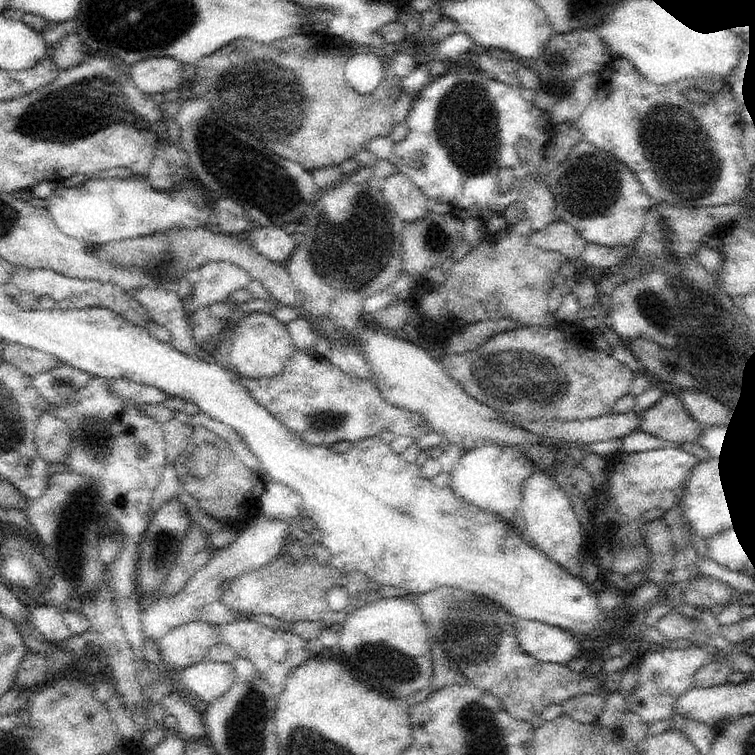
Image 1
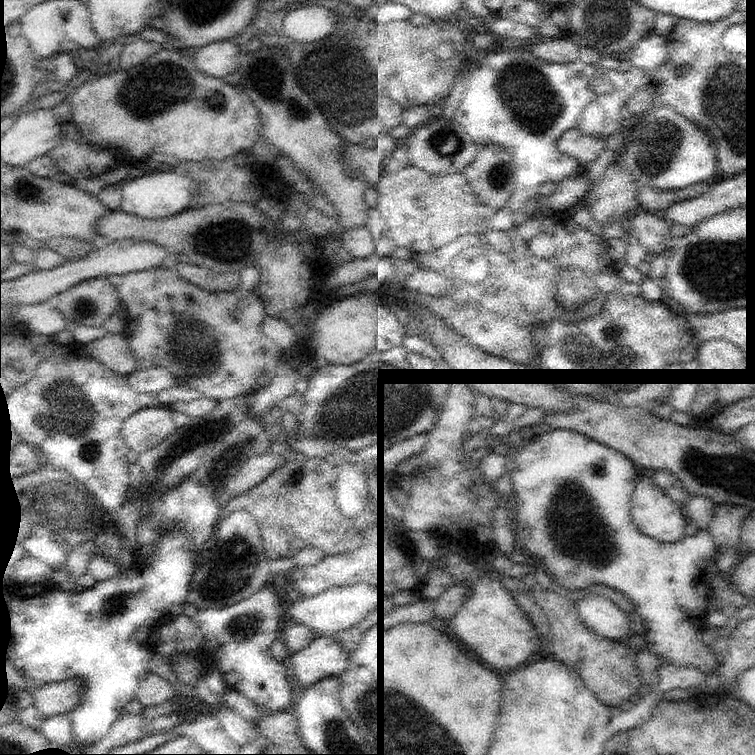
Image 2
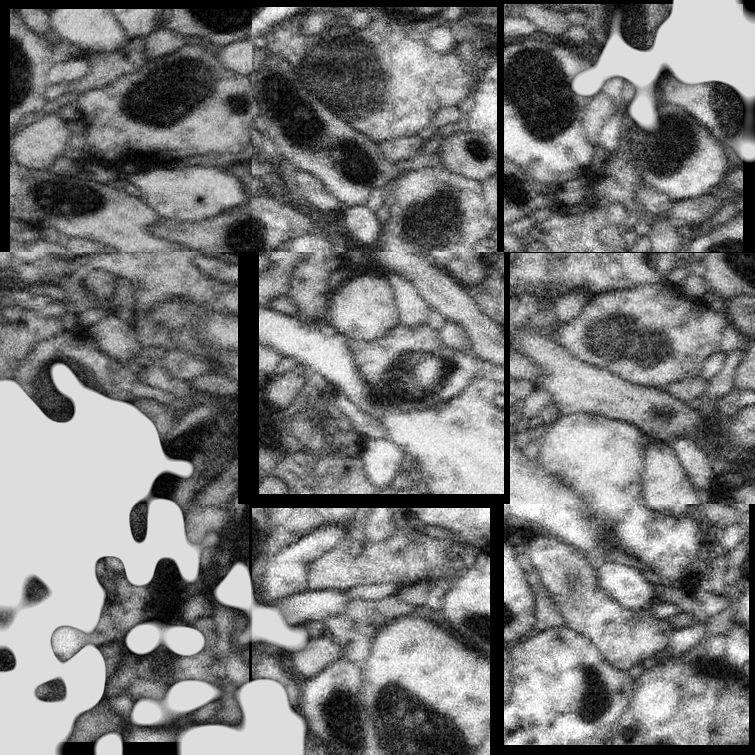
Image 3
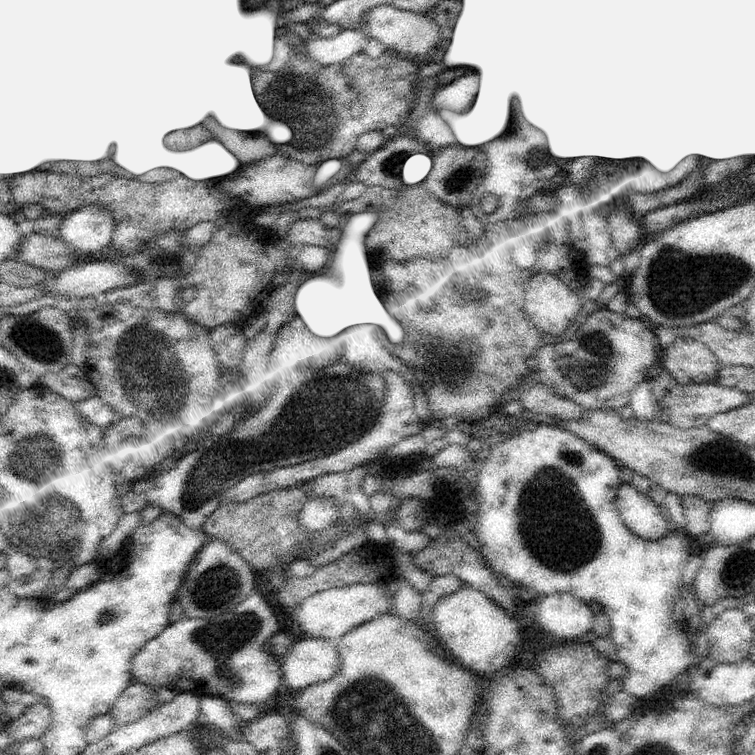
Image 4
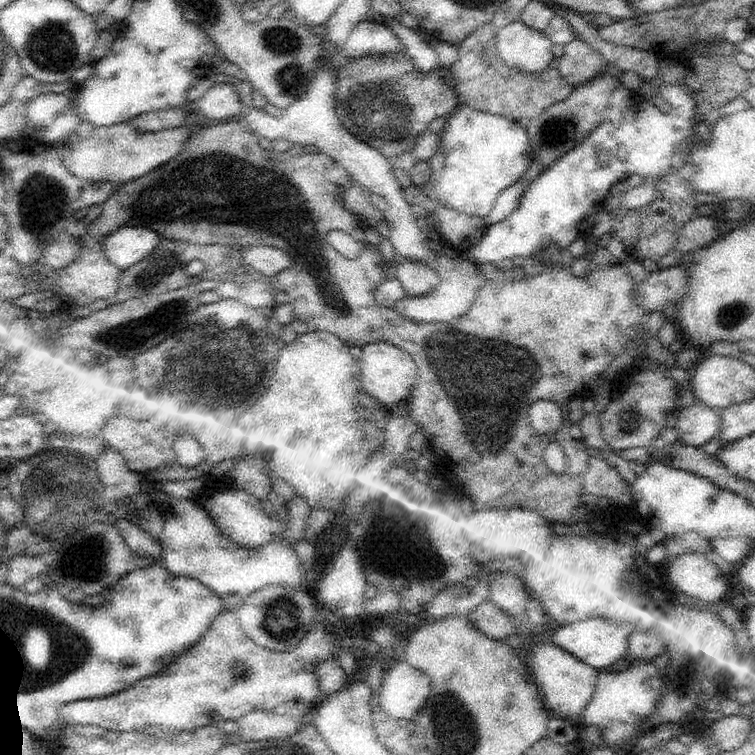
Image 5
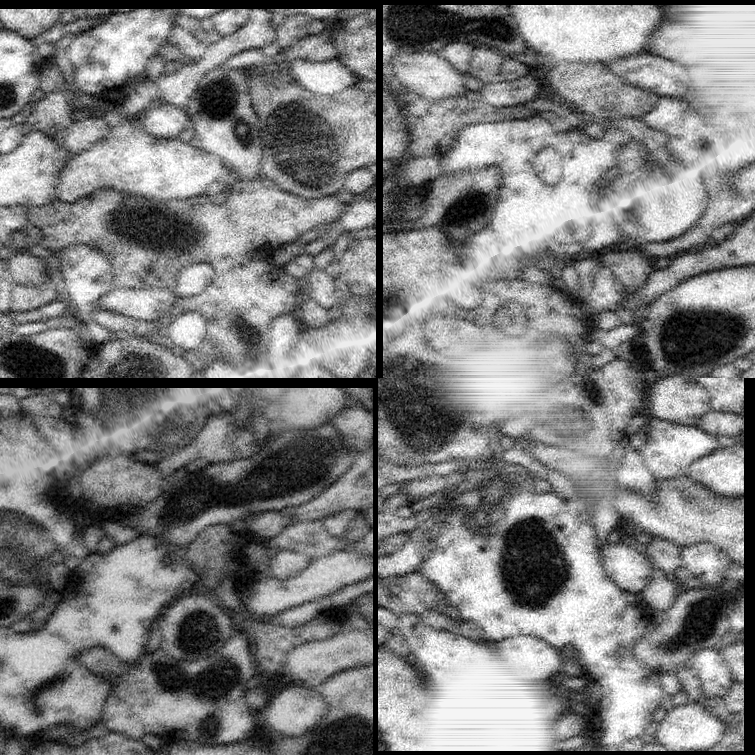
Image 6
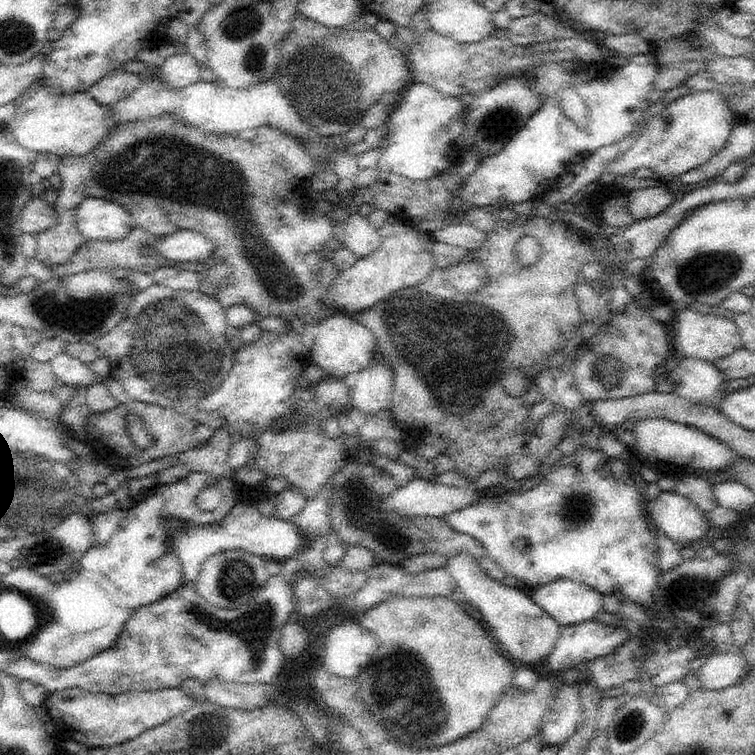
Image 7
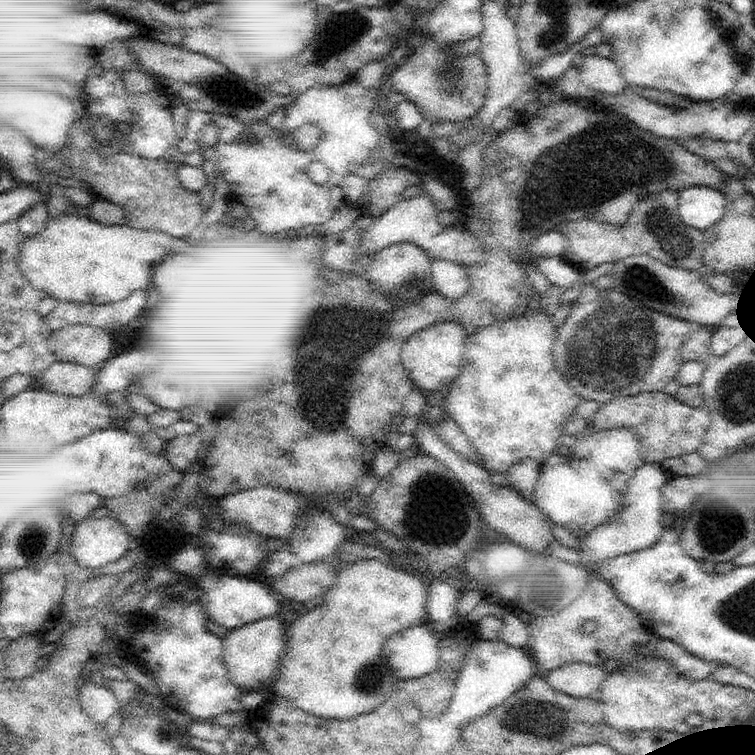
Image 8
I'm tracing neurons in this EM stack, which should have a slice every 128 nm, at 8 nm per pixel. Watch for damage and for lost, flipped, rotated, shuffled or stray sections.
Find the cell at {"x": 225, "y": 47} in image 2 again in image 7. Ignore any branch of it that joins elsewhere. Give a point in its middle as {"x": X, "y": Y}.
{"x": 183, "y": 70}

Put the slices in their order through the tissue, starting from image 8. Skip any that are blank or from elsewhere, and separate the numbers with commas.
8, 5, 7, 6, 4, 2, 3, 1

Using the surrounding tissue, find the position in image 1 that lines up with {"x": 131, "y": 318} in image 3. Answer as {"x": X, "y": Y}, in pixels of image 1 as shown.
{"x": 51, "y": 343}

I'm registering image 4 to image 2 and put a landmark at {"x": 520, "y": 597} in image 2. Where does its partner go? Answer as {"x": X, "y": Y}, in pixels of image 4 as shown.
{"x": 495, "y": 593}

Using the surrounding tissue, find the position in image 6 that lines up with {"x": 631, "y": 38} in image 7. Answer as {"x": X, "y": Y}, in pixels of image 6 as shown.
{"x": 616, "y": 108}

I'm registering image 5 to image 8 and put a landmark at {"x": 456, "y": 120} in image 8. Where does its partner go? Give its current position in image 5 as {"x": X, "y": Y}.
{"x": 374, "y": 146}

